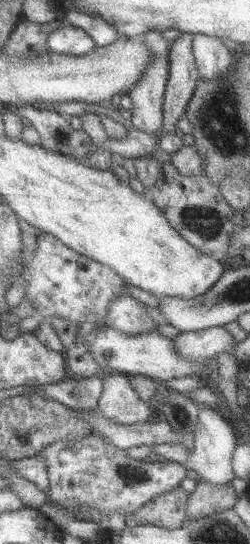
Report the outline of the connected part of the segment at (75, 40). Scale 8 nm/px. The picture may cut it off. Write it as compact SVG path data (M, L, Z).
M66 24L62 30L55 30L52 33L48 48L57 54L84 56L96 50L98 46L83 28Z

